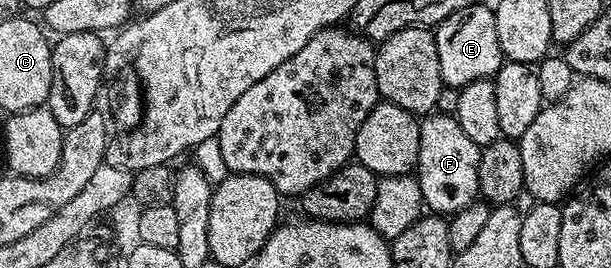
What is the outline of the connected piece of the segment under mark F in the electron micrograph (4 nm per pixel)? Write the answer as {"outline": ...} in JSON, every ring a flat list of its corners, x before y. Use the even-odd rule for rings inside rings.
{"outline":[[429,114,420,121,419,158,415,175,423,190,425,208,446,218,463,210,479,196,479,158,482,145,471,142,456,115]]}

